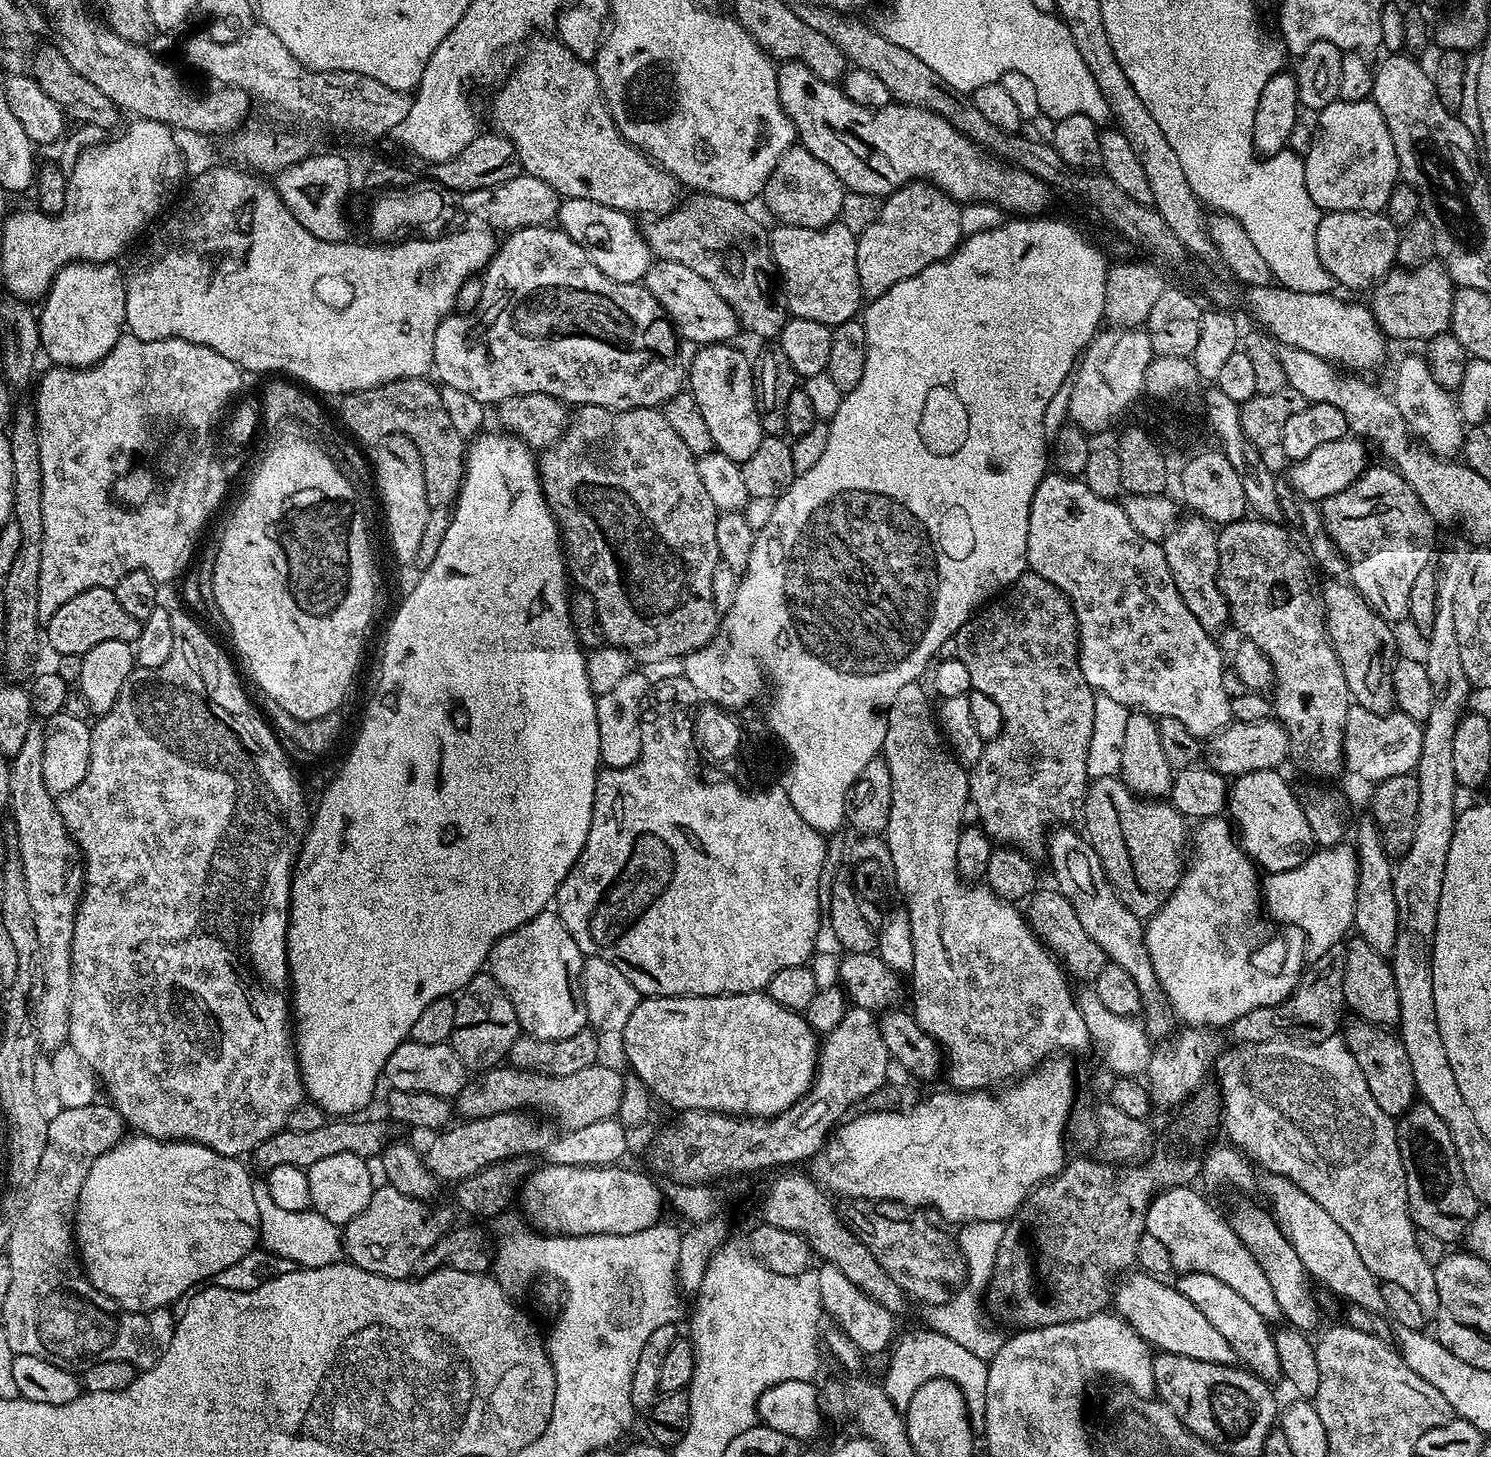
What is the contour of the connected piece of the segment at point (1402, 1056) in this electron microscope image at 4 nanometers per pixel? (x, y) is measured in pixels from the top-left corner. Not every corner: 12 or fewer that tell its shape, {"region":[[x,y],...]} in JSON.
{"region":[[1359,1018],[1343,1029],[1374,1102],[1399,1118],[1417,1099],[1399,1035]]}

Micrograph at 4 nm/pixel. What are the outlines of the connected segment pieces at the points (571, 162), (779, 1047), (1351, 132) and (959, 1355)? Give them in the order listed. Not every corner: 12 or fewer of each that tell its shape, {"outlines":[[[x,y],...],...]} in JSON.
{"outlines":[[[540,34],[492,100],[519,167],[648,218],[680,181],[620,133],[595,67]],[[764,992],[649,996],[631,1075],[676,1110],[767,1118],[818,1033]],[[1370,98],[1322,109],[1304,156],[1324,212],[1387,209],[1400,163]],[[924,1328],[899,1335],[884,1392],[906,1408],[937,1379],[963,1391],[983,1427],[987,1361]]]}

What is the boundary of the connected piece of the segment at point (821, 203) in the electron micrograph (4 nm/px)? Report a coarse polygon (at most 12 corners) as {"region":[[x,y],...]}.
{"region":[[802,146],[778,158],[762,201],[780,224],[841,219],[838,174]]}

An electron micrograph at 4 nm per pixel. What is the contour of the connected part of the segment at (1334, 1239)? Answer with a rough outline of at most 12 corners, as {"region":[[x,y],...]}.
{"region":[[1265,1175],[1278,1230],[1313,1281],[1384,1312],[1350,1234],[1285,1176]]}

